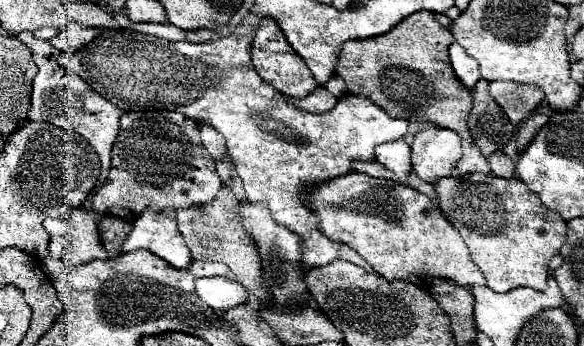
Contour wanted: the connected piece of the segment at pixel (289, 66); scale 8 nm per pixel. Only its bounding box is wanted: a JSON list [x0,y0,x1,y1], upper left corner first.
[251,17,317,97]

